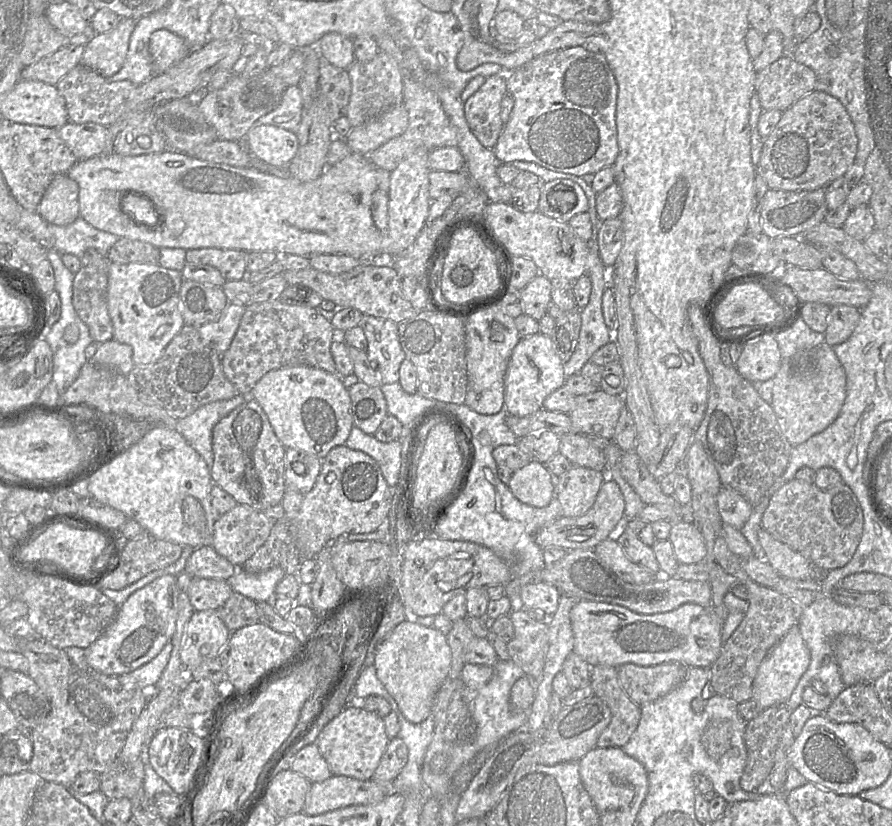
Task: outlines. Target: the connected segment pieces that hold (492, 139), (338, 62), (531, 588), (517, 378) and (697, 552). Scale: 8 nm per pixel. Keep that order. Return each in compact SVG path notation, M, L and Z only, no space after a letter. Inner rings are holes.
M503 72L485 78L480 89L464 102L468 125L486 148L493 149L503 131L501 102L506 93L506 73Z
M327 33L317 43L322 59L331 65L348 69L355 61L353 38L339 33Z
M542 581L525 584L520 592L524 609L539 608L548 616L556 612L561 595L555 586Z
M540 332L520 338L504 376L504 406L508 414L525 417L540 410L545 398L565 384L563 364L550 336Z
M674 522L669 541L680 564L693 564L705 560L706 544L699 527L695 523Z

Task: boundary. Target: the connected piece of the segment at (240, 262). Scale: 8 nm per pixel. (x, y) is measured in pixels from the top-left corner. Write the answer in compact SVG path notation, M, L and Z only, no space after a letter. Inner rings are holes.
M199 248L186 251L186 262L190 264L204 264L212 266L220 271L226 281L242 280L247 276L248 252L235 249Z

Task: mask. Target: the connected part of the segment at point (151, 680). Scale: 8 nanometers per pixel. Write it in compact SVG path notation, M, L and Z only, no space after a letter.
M169 640L160 653L151 661L132 672L118 675L120 686L134 684L148 692L156 689L156 684L168 664L171 652L172 643L171 640Z

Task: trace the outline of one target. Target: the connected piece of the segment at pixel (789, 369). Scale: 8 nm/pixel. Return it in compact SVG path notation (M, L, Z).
M822 343L814 350L798 352L790 359L782 358L782 365L773 378L772 408L776 414L783 433L792 446L807 441L813 435L824 431L838 417L847 395L847 379L845 370L832 346Z

